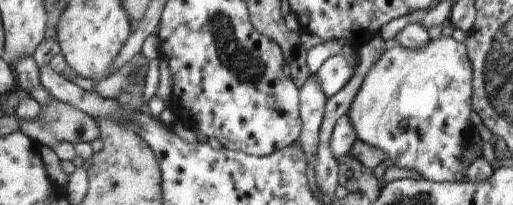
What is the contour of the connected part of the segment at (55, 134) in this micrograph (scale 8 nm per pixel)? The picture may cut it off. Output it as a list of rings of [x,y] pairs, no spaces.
[[[55,99],[42,108],[40,120],[21,120],[20,131],[39,145],[51,149],[60,141],[75,145],[101,137],[100,126],[93,117]]]

